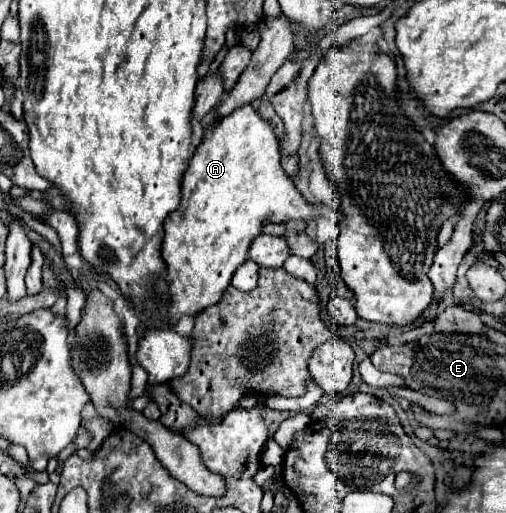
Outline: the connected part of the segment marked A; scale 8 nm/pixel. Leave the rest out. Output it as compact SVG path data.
M245 104L227 116L211 122L203 128L201 144L195 148L189 168L183 176L183 198L175 212L171 212L163 224L165 238L161 256L167 264L167 282L171 292L169 320L175 324L185 314L197 314L199 310L213 306L223 290L229 286L235 270L247 260L251 242L263 232L265 224L287 222L287 220L309 220L309 218L331 218L339 222L339 210L325 204L309 204L299 190L293 186L291 178L281 166L279 140L273 126L259 116L253 104Z

